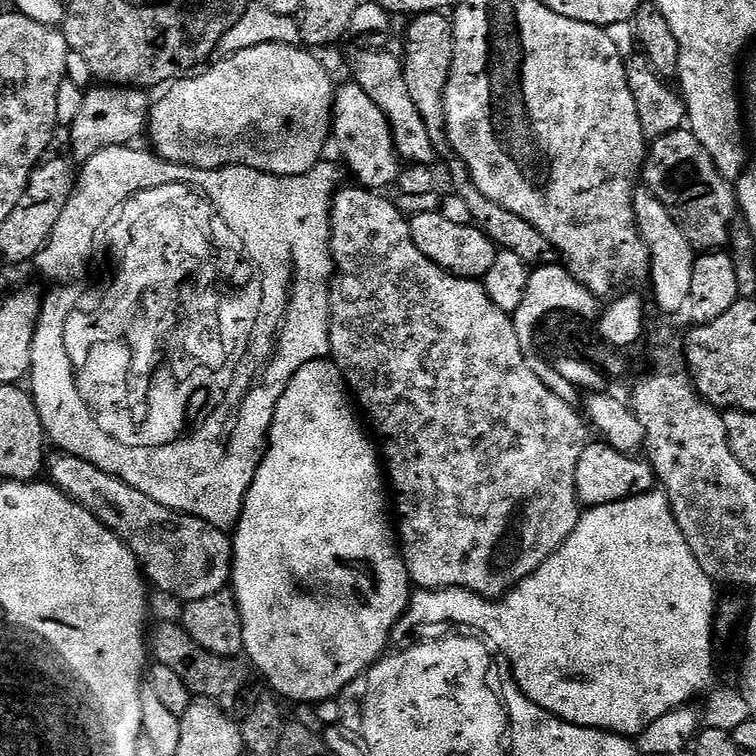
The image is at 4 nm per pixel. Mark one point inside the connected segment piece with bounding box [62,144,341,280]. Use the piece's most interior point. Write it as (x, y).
(285, 222)

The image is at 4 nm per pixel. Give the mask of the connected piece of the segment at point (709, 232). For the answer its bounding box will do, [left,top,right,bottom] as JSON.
[642,130,738,252]

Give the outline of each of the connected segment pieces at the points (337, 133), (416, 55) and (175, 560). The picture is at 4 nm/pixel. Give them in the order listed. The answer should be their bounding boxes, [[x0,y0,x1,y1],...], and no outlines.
[[332,82,402,190],[402,12,454,154],[50,454,232,602]]

